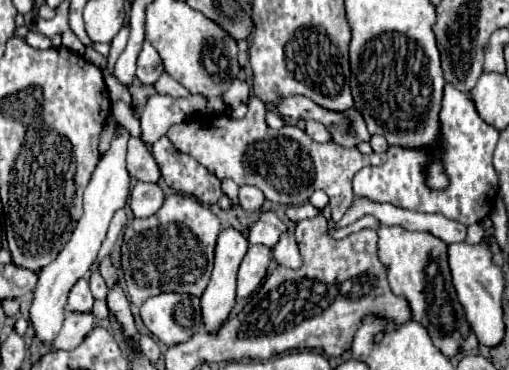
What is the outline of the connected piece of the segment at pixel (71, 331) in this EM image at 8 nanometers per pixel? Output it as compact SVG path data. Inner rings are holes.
M66 314L62 330L58 332L58 336L54 340L54 348L56 350L74 350L92 328L94 328L92 314Z

